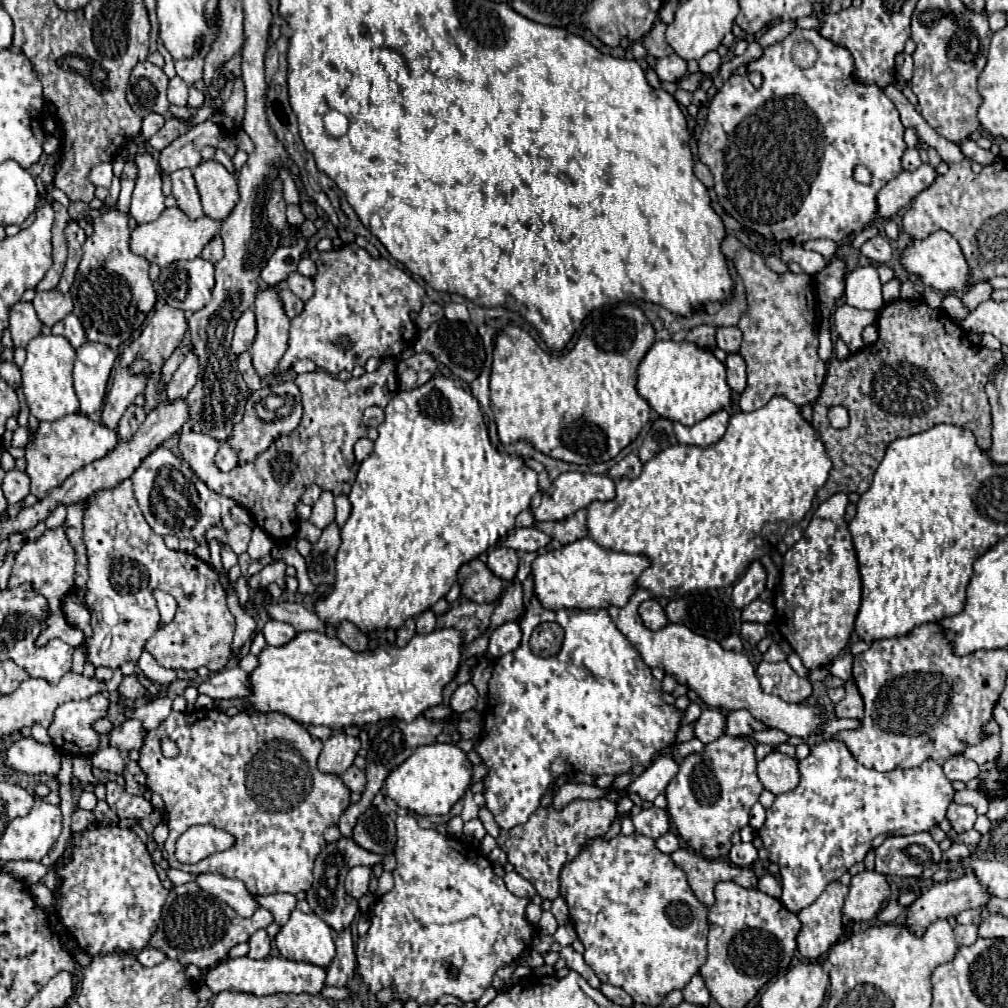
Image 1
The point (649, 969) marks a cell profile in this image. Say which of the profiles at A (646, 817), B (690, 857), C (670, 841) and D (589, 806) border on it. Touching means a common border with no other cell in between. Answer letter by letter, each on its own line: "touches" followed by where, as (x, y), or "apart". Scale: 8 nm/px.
A: touches (645, 835)
B: touches (687, 881)
C: touches (659, 849)
D: touches (571, 859)

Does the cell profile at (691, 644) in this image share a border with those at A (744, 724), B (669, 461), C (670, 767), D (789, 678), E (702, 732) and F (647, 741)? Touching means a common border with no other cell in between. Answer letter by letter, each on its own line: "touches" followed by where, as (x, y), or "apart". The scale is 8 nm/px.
A: touches (750, 713)
B: touches (648, 589)
C: apart
D: touches (773, 693)
E: touches (717, 708)
F: touches (628, 639)

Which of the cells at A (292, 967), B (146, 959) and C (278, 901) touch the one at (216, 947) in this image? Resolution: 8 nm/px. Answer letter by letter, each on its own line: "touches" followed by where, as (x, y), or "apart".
A: touches (216, 965)
B: touches (158, 949)
C: touches (268, 911)

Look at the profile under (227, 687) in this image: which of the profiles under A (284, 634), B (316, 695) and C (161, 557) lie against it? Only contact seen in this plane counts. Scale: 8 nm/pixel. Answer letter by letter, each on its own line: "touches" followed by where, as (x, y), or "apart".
A: apart
B: touches (248, 687)
C: touches (220, 669)

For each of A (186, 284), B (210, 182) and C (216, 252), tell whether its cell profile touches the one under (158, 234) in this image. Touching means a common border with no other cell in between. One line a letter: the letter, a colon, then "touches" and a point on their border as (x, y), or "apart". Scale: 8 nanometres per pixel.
A: touches (180, 259)
B: touches (213, 218)
C: touches (206, 244)

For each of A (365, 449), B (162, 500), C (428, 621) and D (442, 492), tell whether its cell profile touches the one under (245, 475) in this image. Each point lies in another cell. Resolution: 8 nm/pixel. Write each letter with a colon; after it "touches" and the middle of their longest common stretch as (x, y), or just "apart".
A: touches (354, 446)
B: touches (200, 478)
C: apart
D: touches (354, 480)

